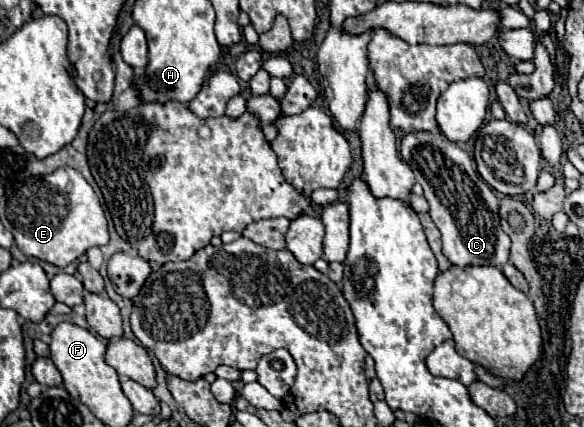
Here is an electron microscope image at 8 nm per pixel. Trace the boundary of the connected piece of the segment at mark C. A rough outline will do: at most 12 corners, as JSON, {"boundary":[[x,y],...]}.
{"boundary":[[441,132],[401,156],[453,266],[503,266],[499,198]]}

